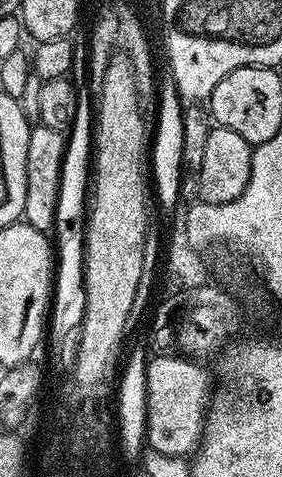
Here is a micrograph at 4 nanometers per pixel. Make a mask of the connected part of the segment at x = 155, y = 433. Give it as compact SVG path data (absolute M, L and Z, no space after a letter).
M162 352L151 357L147 364L147 430L145 445L165 456L185 459L199 449L206 428L206 412L212 401L210 374L197 361L185 356Z

